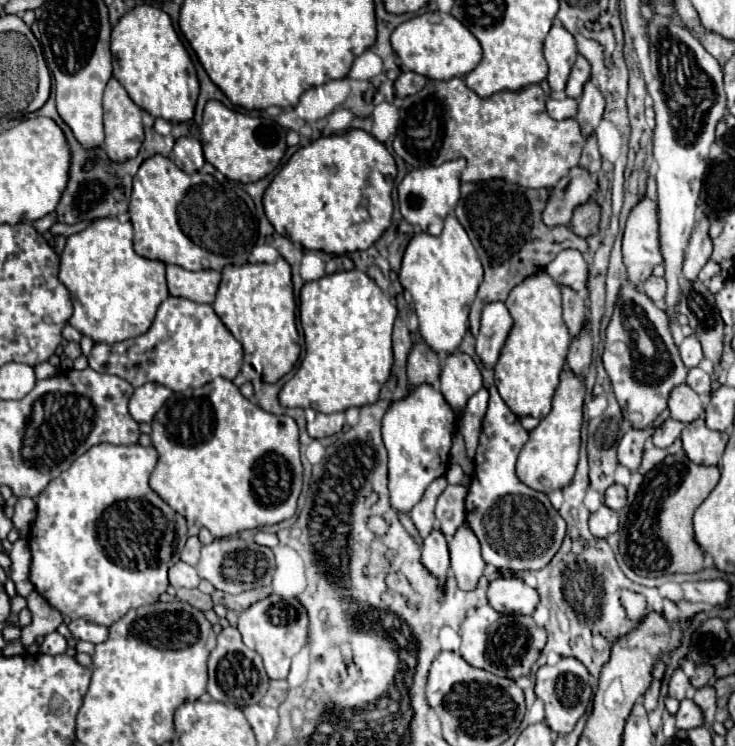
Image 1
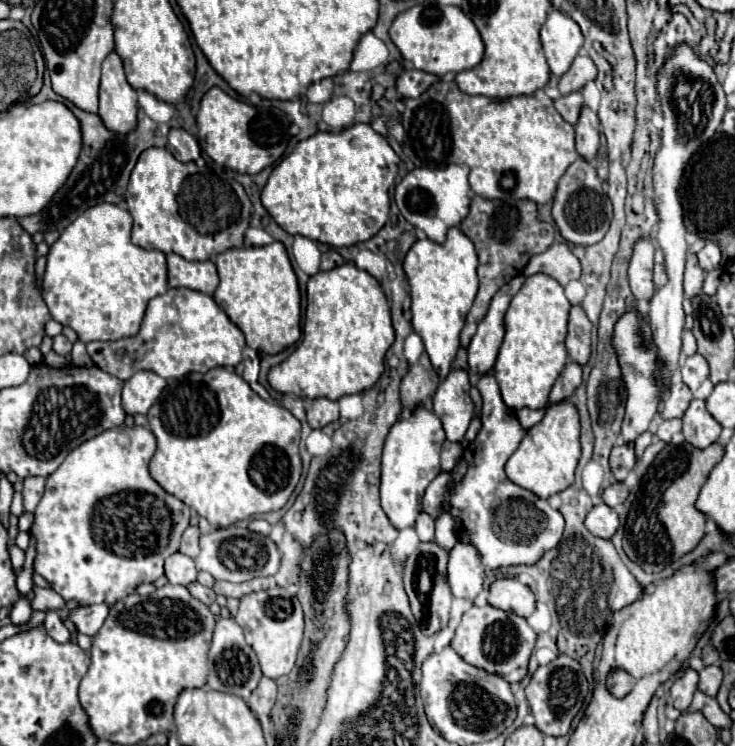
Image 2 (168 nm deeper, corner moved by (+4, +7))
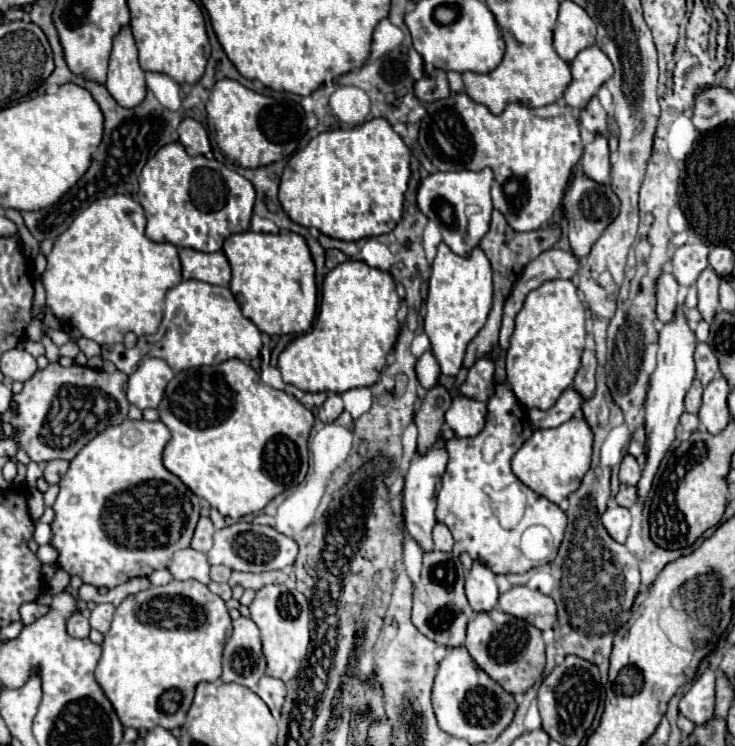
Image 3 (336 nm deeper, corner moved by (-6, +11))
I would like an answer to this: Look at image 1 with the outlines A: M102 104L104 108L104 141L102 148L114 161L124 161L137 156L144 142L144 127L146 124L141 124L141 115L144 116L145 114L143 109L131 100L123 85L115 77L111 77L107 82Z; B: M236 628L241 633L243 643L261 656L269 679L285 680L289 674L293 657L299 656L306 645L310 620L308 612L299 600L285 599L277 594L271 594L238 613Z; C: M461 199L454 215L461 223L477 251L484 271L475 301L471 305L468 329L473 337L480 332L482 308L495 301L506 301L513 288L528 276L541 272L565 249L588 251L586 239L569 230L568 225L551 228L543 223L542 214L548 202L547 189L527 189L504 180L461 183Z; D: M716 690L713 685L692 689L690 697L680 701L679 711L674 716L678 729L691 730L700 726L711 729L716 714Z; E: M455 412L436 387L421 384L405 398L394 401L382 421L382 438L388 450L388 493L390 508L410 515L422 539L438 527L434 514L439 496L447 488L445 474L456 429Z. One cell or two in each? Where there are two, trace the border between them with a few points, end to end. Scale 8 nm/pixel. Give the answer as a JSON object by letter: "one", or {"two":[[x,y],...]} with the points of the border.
{"A":"one","B":"one","C":"one","D":{"two":[[689,697],[703,712],[704,725]]},"E":{"two":[[443,476],[437,477],[426,488],[422,497],[409,512],[410,514]]}}

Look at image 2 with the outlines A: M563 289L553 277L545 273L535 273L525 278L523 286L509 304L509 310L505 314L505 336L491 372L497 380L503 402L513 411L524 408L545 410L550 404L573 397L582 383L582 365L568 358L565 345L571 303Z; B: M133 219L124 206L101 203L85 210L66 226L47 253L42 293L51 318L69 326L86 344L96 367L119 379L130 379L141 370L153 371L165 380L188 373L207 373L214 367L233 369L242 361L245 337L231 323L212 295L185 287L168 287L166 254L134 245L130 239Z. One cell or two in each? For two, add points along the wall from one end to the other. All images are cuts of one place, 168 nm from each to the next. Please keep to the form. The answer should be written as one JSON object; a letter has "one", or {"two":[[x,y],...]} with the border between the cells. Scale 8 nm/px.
{"A":{"two":[[569,359],[550,388],[548,396],[550,403]]},"B":{"two":[[169,288],[157,294],[147,304],[134,335],[115,340],[92,340],[86,344]]}}

